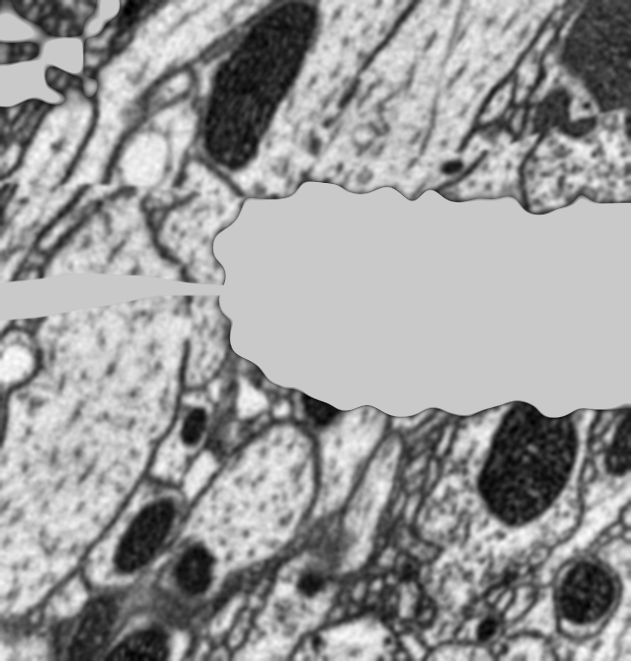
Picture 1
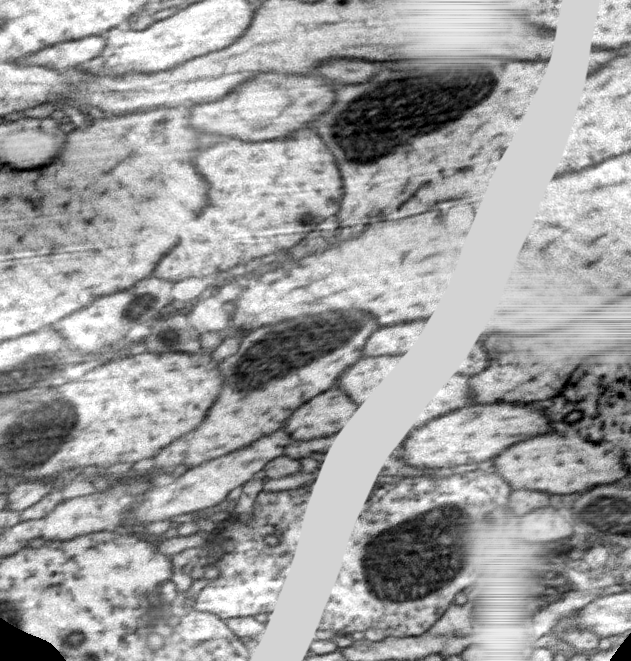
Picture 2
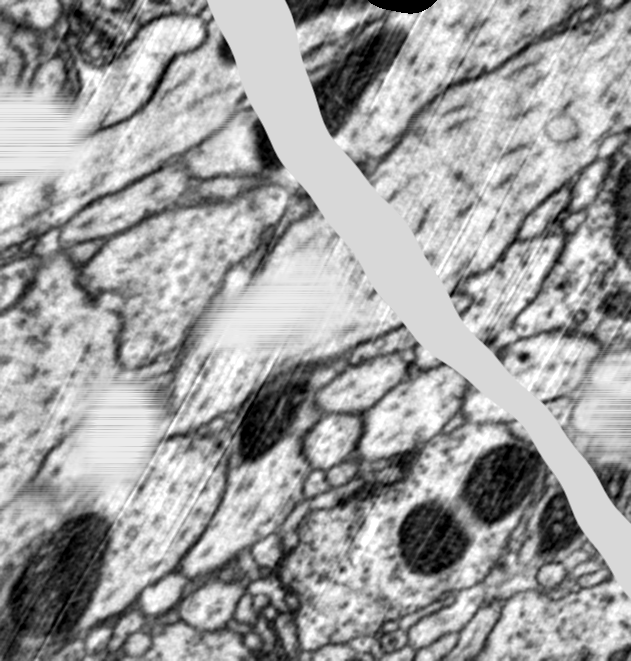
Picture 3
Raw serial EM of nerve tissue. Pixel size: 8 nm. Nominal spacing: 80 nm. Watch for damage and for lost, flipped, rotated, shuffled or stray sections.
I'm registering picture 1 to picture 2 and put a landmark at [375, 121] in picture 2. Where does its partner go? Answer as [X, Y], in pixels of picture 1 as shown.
[235, 117]

